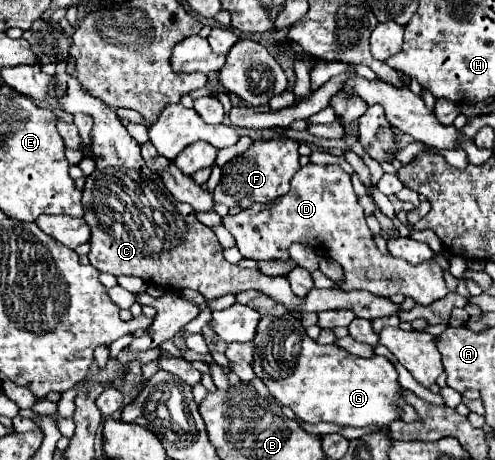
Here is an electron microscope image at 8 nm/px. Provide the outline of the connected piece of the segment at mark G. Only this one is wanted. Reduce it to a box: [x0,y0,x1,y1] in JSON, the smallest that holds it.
[254,314,416,426]

